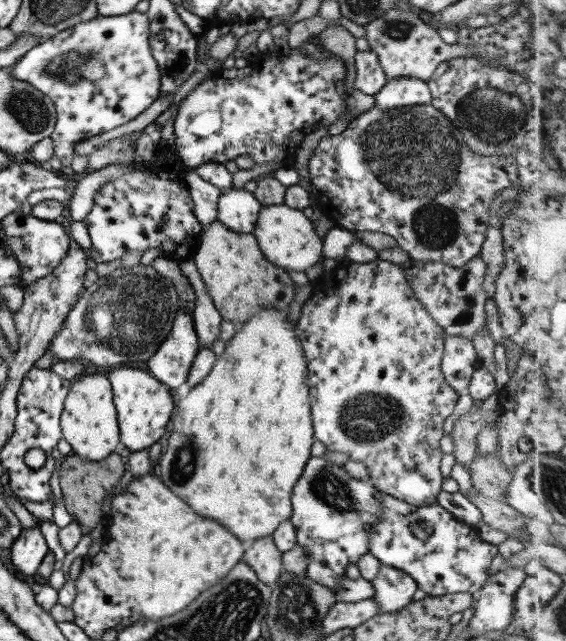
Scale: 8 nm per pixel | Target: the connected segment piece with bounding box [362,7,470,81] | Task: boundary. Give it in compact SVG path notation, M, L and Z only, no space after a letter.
M387 10L379 18L363 24L365 39L371 51L377 55L386 80L393 78L419 78L427 80L441 62L455 57L465 57L470 50L463 44L445 44L437 35L437 26L426 24L410 10Z

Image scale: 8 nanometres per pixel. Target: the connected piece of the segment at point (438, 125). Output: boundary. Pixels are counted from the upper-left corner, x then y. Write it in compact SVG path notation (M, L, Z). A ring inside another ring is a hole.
M431 104L401 106L401 108L393 108L389 112L379 110L377 106L371 106L370 110L367 110L365 114L359 114L355 120L349 121L341 133L337 135L326 134L326 136L321 137L309 157L307 168L309 181L314 188L313 193L316 195L319 207L323 214L336 226L348 231L351 230L353 233L367 231L389 235L397 242L397 247L407 252L411 261L437 262L451 268L459 268L471 258L479 256L483 241L485 241L489 205L495 193L503 190L503 188L511 188L511 186L518 184L517 165L514 156L499 154L481 156L481 154L475 154L462 141L461 132L451 124L449 118L441 114L436 108L433 108Z

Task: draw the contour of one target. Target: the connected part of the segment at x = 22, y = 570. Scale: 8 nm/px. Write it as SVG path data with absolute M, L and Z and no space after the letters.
M38 524L35 528L23 529L9 548L11 570L18 577L37 577L37 566L50 550L40 534Z

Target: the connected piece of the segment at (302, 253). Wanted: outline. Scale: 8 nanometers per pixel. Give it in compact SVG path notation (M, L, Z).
M261 205L252 233L264 258L288 272L294 270L304 273L321 258L322 241L317 237L312 221L307 219L300 210L292 207Z

